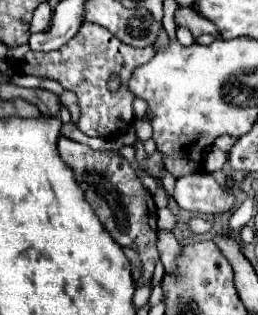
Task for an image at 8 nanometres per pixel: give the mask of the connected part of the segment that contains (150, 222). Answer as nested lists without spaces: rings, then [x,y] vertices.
[[[64,135],[58,139],[58,151],[62,153],[62,159],[74,169],[76,181],[86,191],[88,203],[92,205],[94,213],[100,217],[108,233],[116,239],[118,245],[132,247],[140,255],[142,275],[136,281],[136,285],[138,287],[146,285],[152,279],[154,267],[158,263],[158,251],[156,251],[158,227],[156,227],[156,205],[152,201],[152,195],[142,187],[132,165],[126,159],[122,159],[116,151],[94,151],[88,145],[72,141]]]

